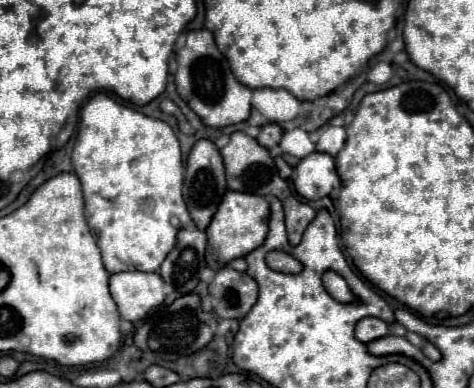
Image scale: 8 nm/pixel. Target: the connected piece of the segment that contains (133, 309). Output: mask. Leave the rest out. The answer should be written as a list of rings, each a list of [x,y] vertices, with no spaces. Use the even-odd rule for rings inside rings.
[[[116,273],[110,277],[110,293],[122,319],[136,323],[164,303],[164,281],[158,273]]]

